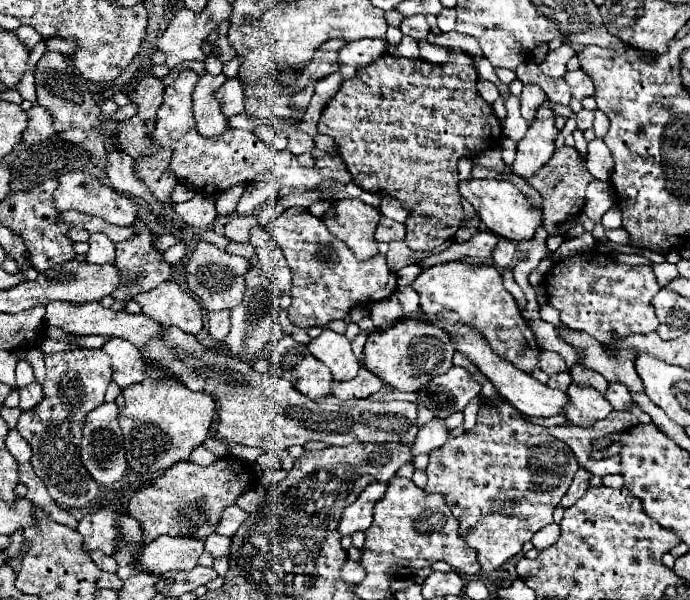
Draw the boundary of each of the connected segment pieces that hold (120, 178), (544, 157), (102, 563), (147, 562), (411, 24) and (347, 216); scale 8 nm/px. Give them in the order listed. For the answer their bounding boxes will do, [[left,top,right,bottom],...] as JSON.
[[107,145,161,205],[511,99,559,179],[91,551,117,573],[137,535,205,573],[399,15,429,41],[323,197,379,259]]

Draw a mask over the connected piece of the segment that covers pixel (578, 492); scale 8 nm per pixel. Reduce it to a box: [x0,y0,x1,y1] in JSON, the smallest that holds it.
[561,469,591,507]

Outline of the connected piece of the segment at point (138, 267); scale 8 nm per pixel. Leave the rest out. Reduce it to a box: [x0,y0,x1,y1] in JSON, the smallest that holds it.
[111,221,171,303]

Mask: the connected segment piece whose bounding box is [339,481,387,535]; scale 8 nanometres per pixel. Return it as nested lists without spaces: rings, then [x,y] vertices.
[[[371,481],[365,487],[365,491],[357,497],[357,501],[345,507],[339,523],[339,533],[353,535],[355,531],[365,531],[373,521],[373,505],[381,501],[381,497],[385,497],[385,491],[387,491],[387,483]]]

